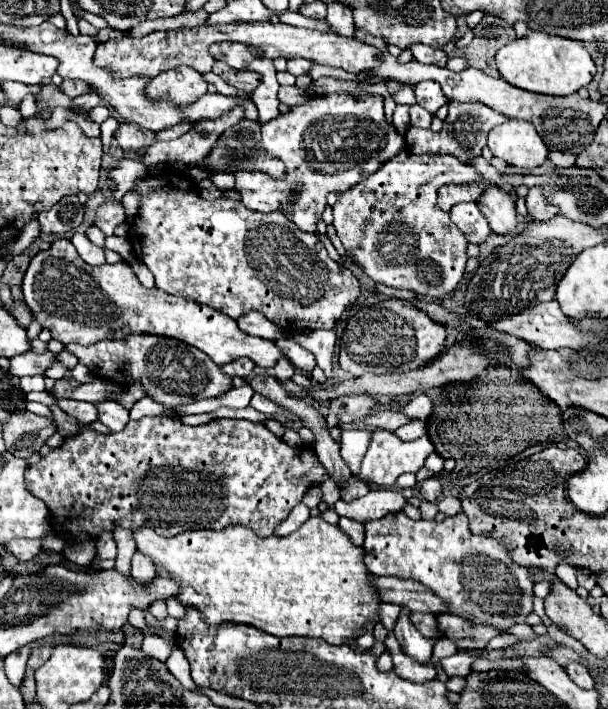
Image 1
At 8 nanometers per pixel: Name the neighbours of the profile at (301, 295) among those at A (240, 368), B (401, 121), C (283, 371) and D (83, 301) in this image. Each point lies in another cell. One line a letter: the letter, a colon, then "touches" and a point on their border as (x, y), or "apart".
A: apart
B: apart
C: apart
D: touches (195, 301)

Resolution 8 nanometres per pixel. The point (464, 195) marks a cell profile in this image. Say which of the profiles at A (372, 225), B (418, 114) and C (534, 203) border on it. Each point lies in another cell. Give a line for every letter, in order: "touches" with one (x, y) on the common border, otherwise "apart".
A: touches (451, 183)
B: apart
C: apart

